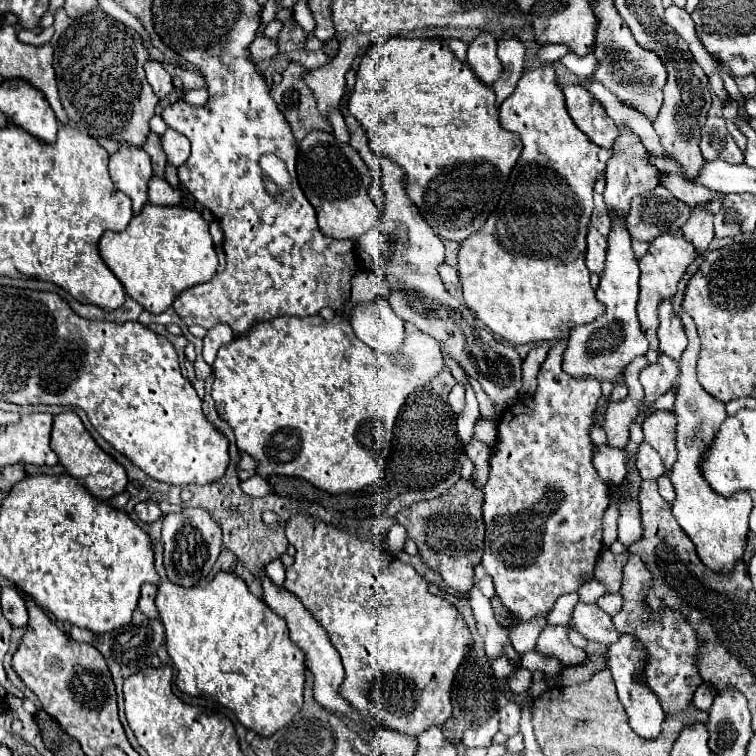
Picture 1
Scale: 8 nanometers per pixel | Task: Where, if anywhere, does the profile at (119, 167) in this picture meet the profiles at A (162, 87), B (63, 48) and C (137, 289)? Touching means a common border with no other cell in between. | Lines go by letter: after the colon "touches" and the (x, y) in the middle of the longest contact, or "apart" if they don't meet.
A: apart
B: touches (131, 143)
C: touches (140, 208)

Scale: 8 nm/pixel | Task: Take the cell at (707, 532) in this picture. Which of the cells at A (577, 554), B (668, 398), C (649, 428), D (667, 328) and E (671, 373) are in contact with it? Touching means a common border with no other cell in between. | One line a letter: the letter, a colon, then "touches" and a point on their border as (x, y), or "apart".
A: apart
B: touches (674, 401)
C: touches (674, 439)
D: touches (686, 336)
E: touches (678, 372)

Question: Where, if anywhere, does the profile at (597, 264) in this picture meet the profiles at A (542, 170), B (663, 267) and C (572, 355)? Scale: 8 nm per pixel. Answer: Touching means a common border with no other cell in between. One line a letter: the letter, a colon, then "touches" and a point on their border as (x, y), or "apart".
A: touches (585, 251)
B: apart
C: touches (605, 257)

